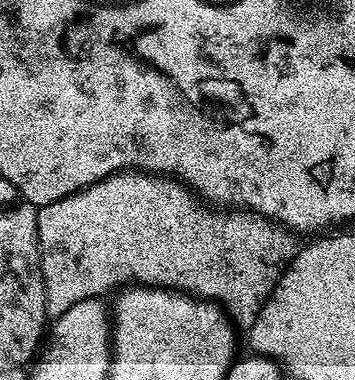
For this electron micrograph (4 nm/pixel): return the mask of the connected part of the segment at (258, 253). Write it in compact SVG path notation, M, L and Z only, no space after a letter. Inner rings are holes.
M121 171L111 173L106 179L94 183L90 187L80 189L74 195L58 199L49 205L39 206L36 210L38 219L38 243L40 244L40 270L44 280L44 294L46 295L46 311L48 317L55 319L74 303L82 303L86 299L95 297L103 298L103 293L119 290L121 287L131 287L137 285L151 285L153 289L175 289L189 295L195 295L206 301L215 301L217 305L223 307L229 318L241 330L246 331L254 323L254 319L260 314L261 307L268 300L268 294L274 291L274 287L280 282L280 277L287 271L288 264L295 259L298 252L297 234L292 230L277 225L275 221L270 221L266 217L251 211L213 211L207 204L202 203L193 190L187 185L167 176L155 173L142 173L139 171Z

